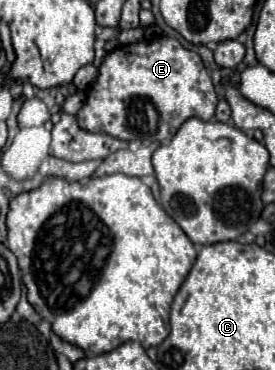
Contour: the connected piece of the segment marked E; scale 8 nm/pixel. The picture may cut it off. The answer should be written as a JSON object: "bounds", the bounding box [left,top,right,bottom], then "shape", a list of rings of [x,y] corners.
{"bounds":[77,35,215,141],"shape":[[[163,35],[153,41],[139,41],[133,45],[121,45],[113,49],[105,57],[99,69],[99,77],[87,93],[83,109],[77,113],[77,121],[87,131],[103,131],[125,141],[167,141],[189,117],[211,121],[215,117],[215,107],[215,87],[201,57],[195,51],[185,49],[177,39]]]}

